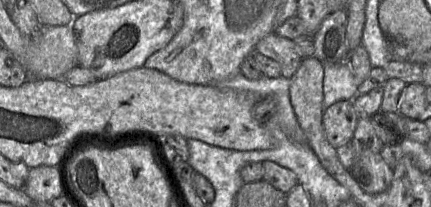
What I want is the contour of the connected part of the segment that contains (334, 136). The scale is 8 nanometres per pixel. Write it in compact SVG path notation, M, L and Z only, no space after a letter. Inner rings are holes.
M352 100L337 101L323 111L322 126L328 142L334 147L349 144L359 119Z

